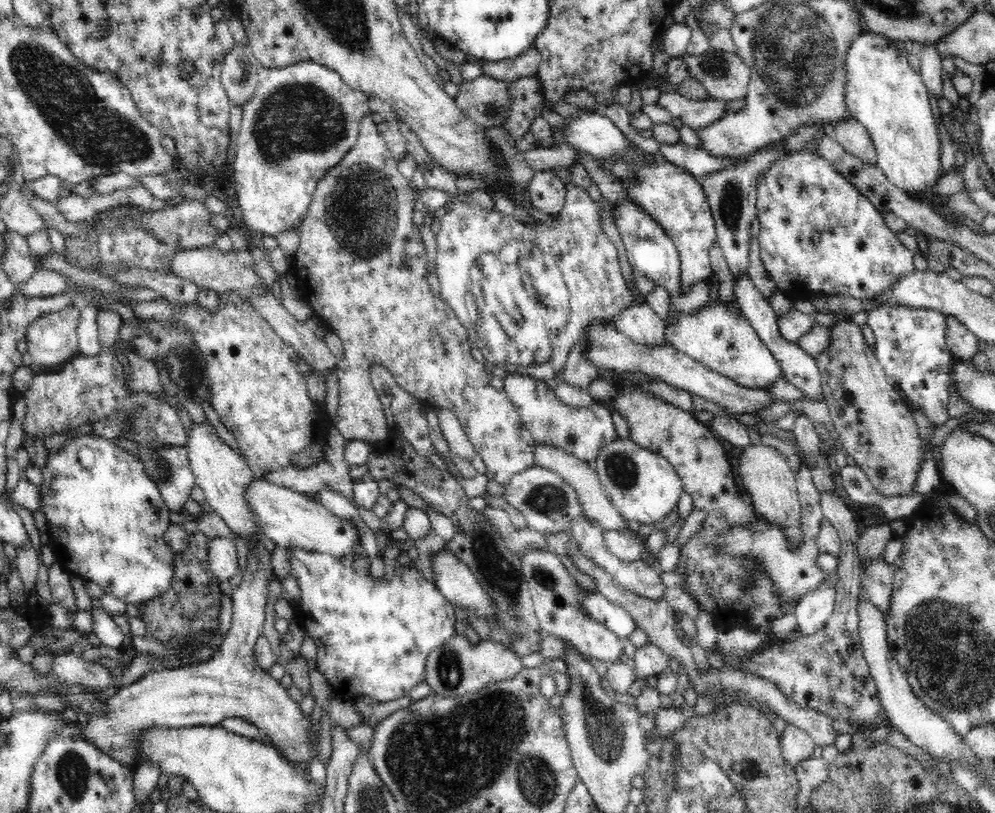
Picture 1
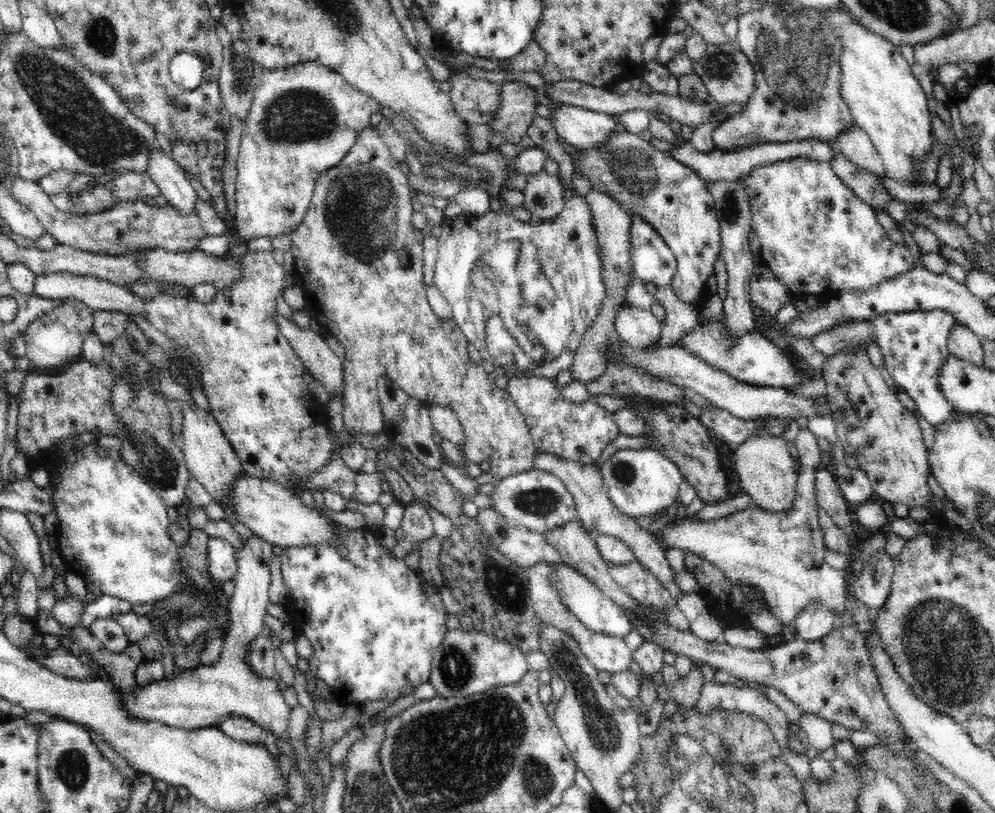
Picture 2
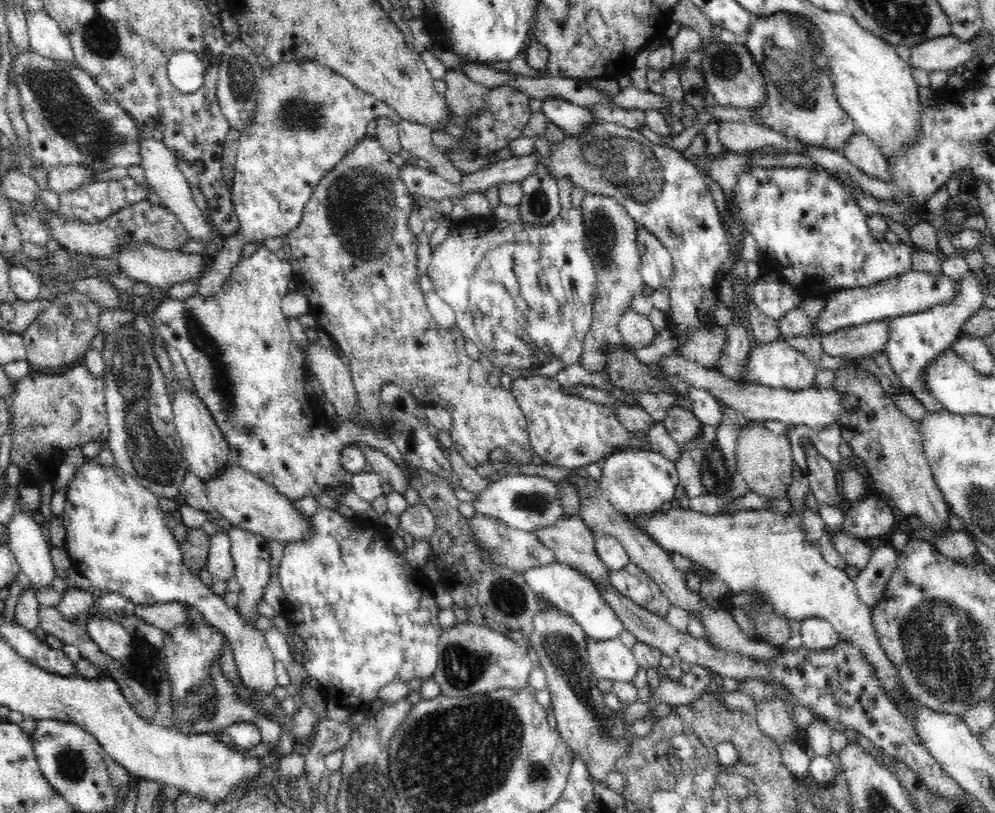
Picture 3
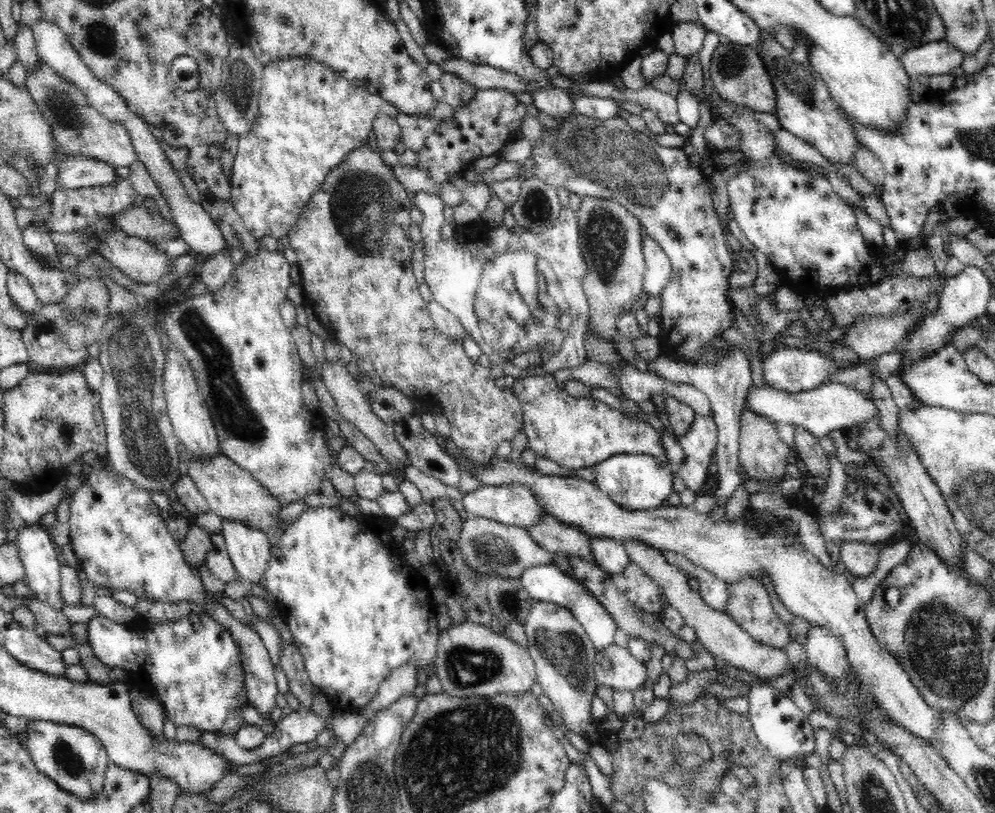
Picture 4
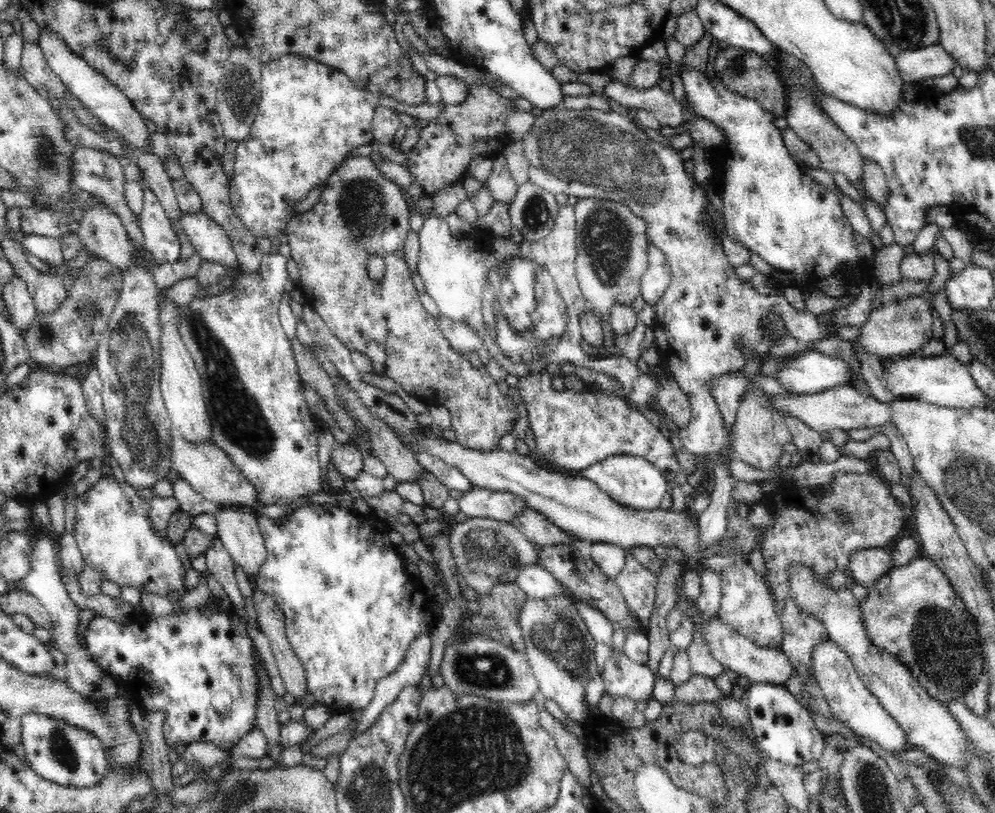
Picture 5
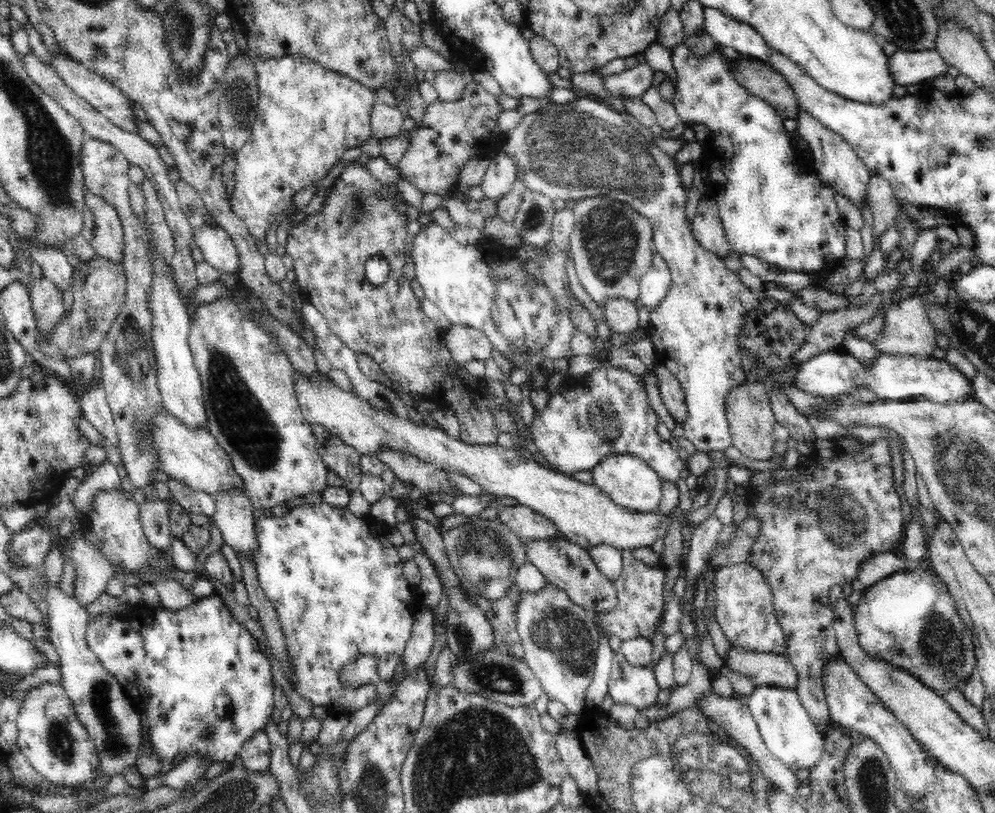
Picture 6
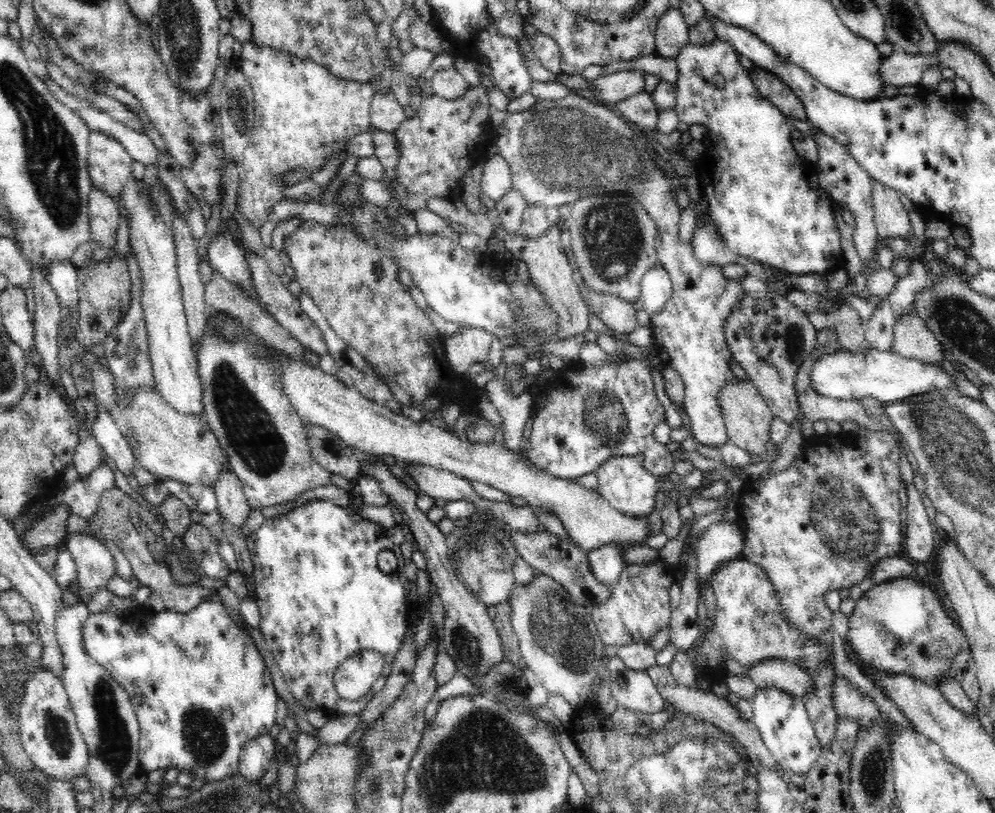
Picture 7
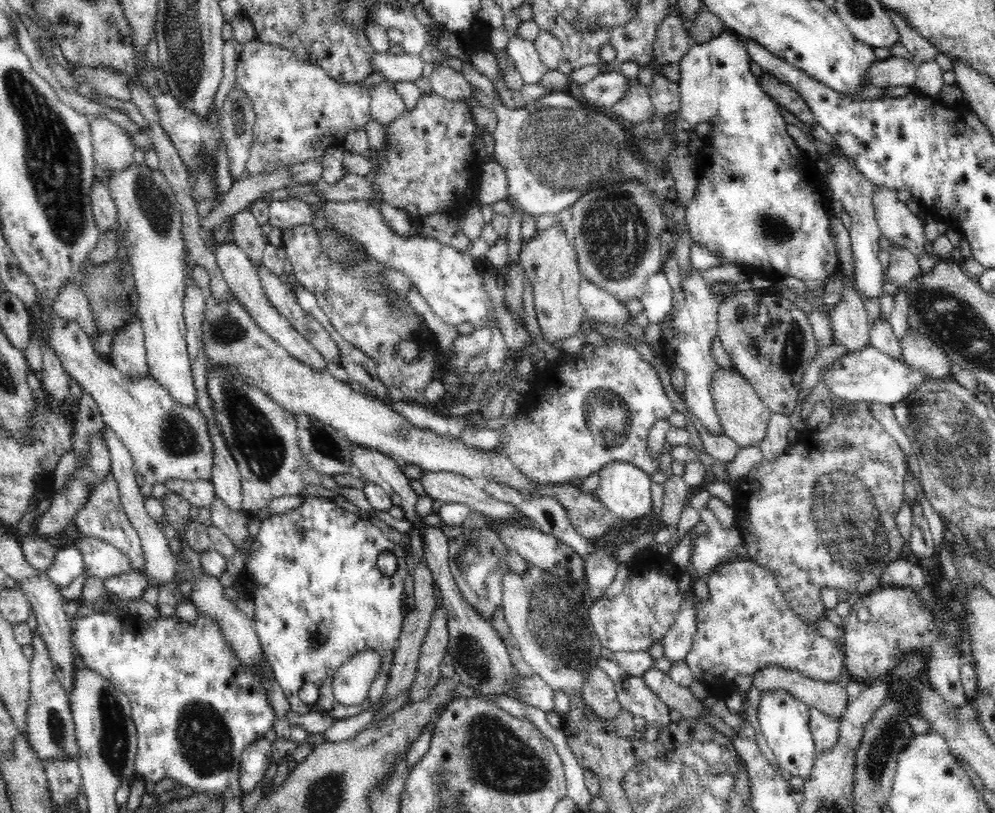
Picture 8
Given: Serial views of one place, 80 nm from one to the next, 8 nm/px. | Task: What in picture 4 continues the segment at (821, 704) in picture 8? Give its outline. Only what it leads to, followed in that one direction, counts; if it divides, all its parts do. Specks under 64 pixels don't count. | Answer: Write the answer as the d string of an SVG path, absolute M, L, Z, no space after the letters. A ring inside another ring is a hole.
M623 543L623 545L629 560L642 568L652 580L655 580L660 589L664 589L669 607L676 608L682 613L685 624L693 627L703 647L718 661L724 662L740 672L746 670L746 672L756 674L761 678L774 678L788 672L790 661L786 657L784 649L759 643L746 633L728 613L715 611L706 606L699 592L695 592L688 585L689 576L680 571L678 567L668 563L661 550L644 543Z

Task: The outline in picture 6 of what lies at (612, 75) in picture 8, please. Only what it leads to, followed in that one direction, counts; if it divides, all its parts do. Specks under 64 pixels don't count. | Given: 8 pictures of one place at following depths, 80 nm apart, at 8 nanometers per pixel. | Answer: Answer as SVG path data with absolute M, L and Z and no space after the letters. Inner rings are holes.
M649 63L637 64L626 72L604 77L604 84L607 91L616 97L639 97L652 86L654 71L655 68Z

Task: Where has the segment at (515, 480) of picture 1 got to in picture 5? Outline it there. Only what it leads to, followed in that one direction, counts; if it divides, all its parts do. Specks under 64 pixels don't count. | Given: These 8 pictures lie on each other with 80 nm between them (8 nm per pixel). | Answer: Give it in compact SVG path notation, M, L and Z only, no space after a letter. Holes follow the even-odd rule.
M478 487L466 492L458 503L459 512L463 512L466 517L485 517L508 523L512 523L529 508L522 499L508 492L494 492Z

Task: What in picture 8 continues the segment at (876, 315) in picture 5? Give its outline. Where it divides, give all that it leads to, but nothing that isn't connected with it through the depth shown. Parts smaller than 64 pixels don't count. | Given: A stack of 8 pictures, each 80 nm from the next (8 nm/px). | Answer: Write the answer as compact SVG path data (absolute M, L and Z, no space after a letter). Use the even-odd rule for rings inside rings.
M906 330L900 348L905 363L922 371L928 378L943 379L950 374L950 358L944 349L933 343L920 331Z

